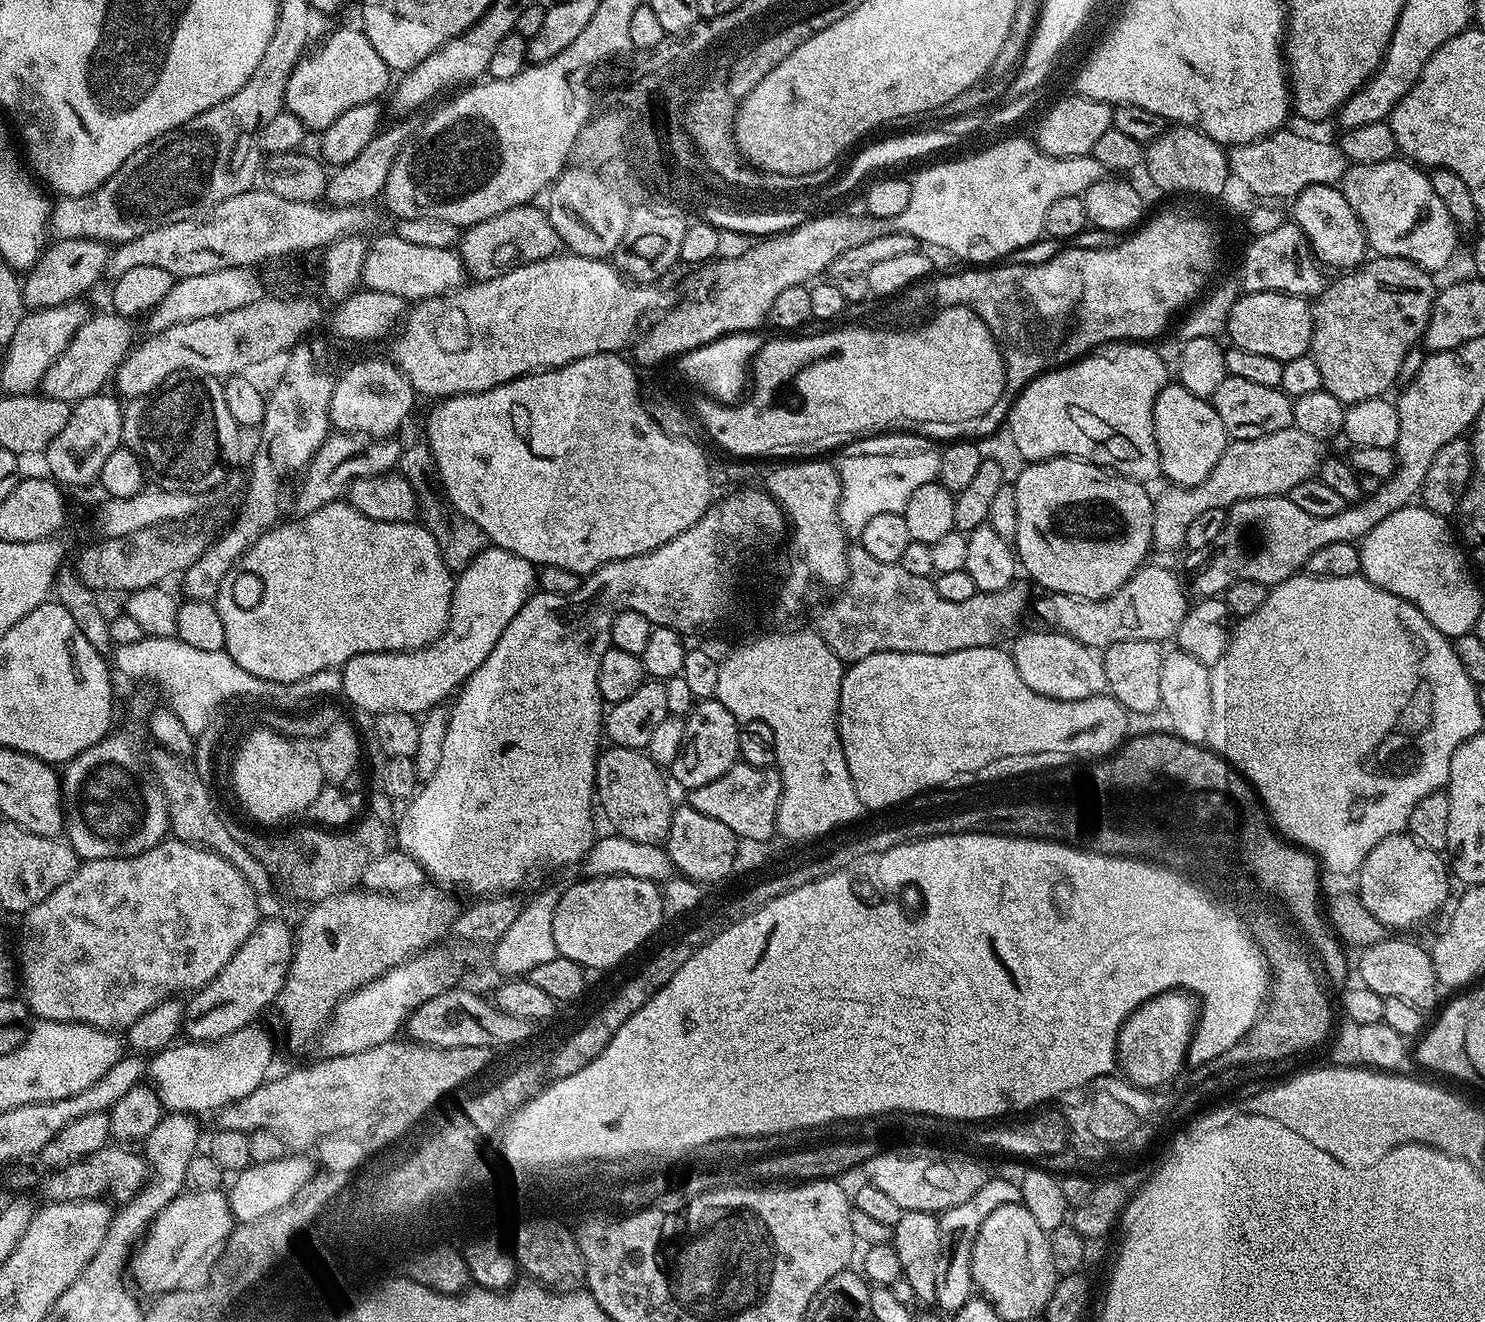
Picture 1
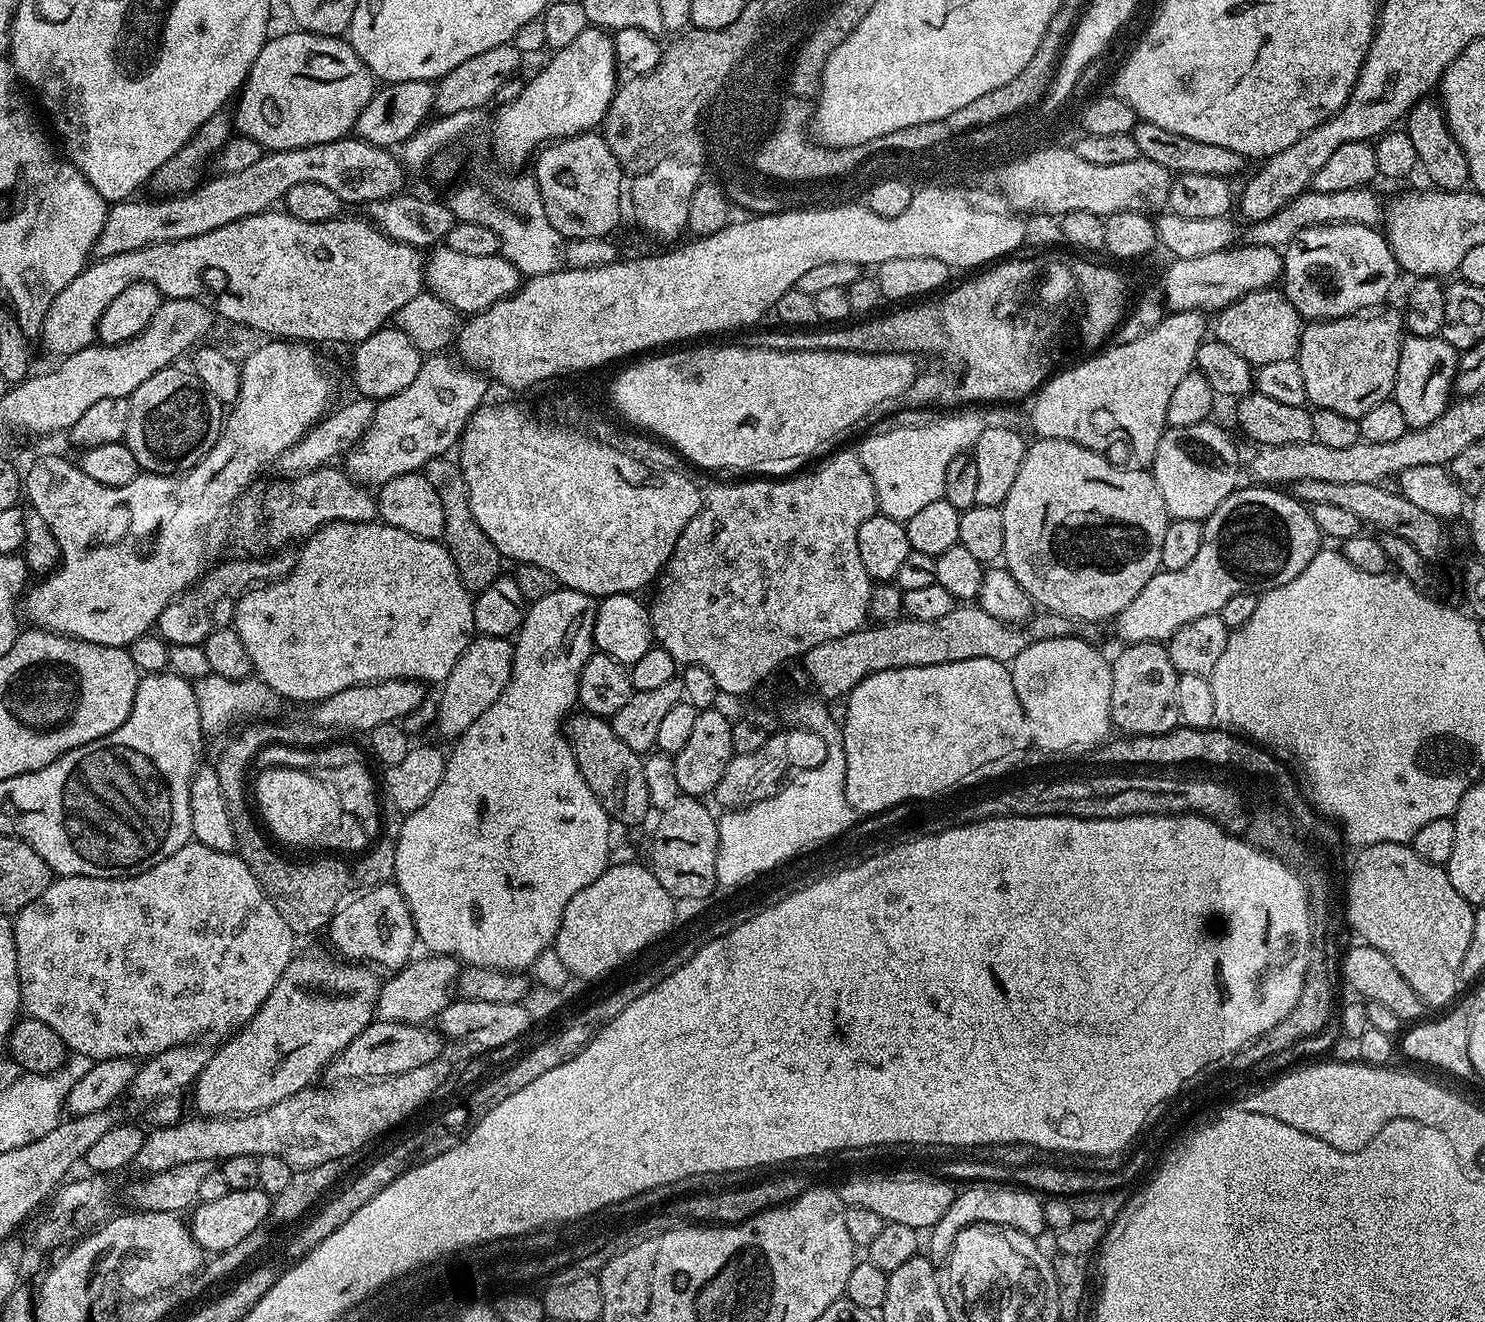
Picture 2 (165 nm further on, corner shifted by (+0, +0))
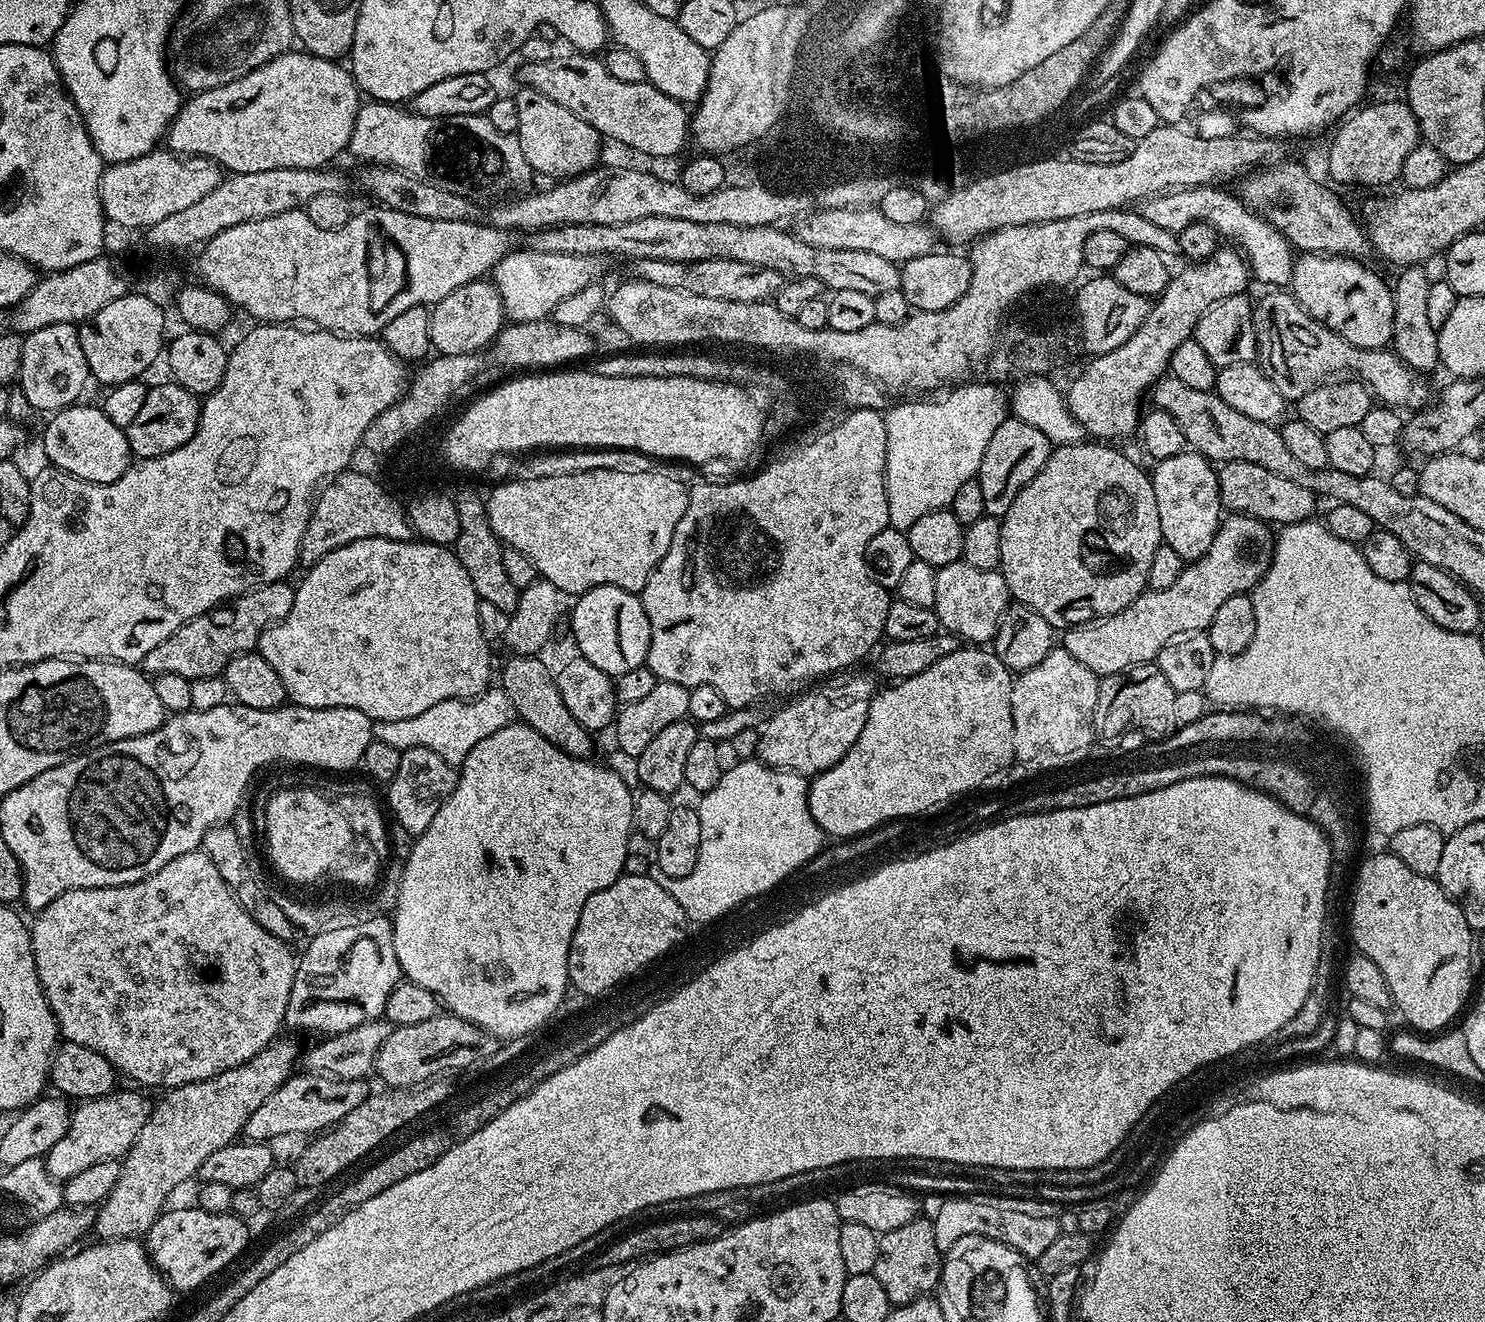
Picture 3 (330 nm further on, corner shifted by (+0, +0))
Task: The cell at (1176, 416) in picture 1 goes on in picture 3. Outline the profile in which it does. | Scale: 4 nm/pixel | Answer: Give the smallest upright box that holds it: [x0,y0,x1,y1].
[1150,450,1222,562]

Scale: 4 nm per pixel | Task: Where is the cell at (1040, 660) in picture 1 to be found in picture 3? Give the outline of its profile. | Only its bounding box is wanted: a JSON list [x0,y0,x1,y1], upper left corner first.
[1010,646,1101,757]

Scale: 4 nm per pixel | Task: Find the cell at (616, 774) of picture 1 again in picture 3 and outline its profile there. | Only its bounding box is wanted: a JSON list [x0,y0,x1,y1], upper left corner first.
[498,654,593,758]

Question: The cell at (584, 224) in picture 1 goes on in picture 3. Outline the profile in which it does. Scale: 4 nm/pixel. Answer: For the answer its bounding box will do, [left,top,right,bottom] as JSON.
[514,87,602,178]

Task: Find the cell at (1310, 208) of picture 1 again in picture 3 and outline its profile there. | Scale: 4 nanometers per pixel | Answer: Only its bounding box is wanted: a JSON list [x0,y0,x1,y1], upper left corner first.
[1290,254,1394,348]

